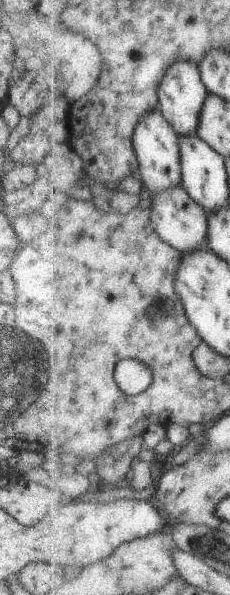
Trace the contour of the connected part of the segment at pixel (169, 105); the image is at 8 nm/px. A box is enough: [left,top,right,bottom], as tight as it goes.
[158,61,208,137]

